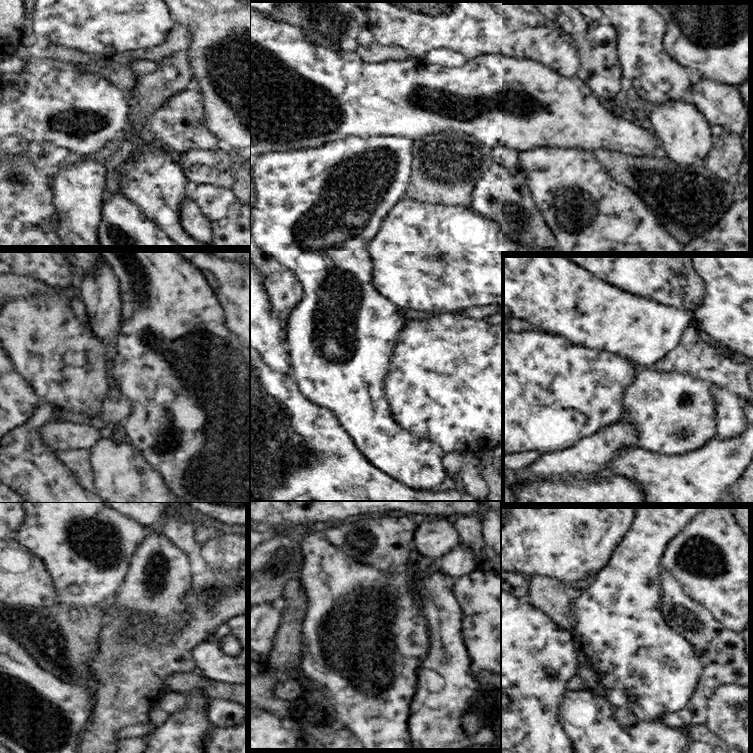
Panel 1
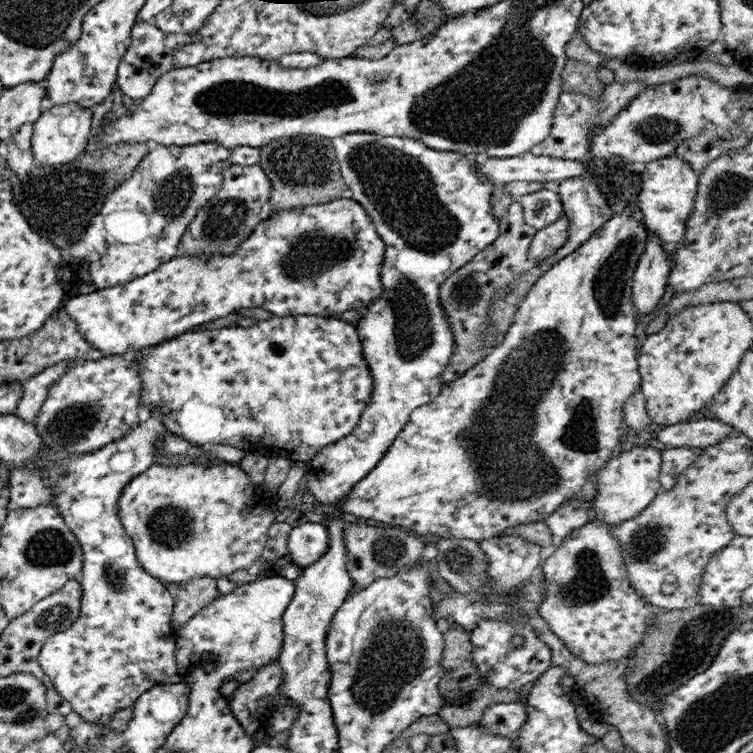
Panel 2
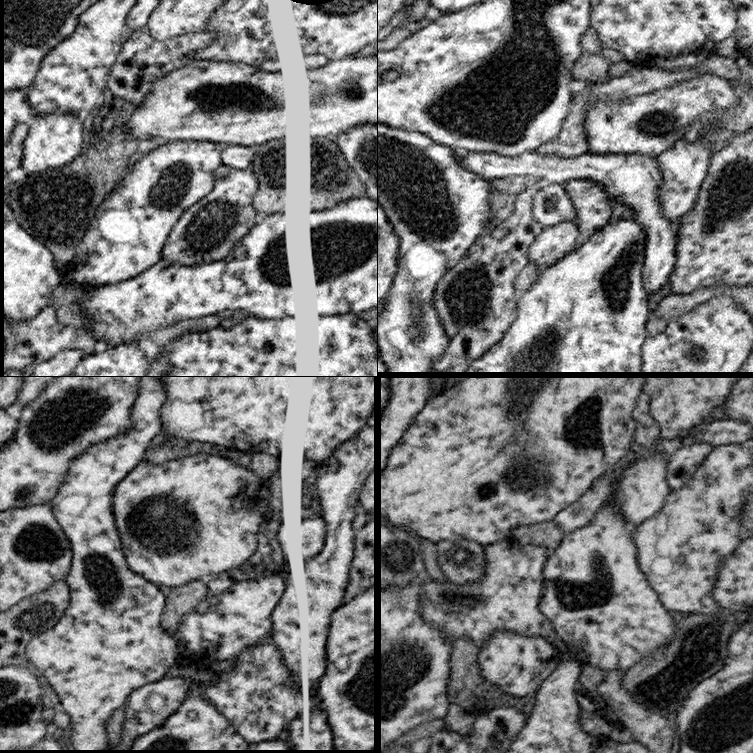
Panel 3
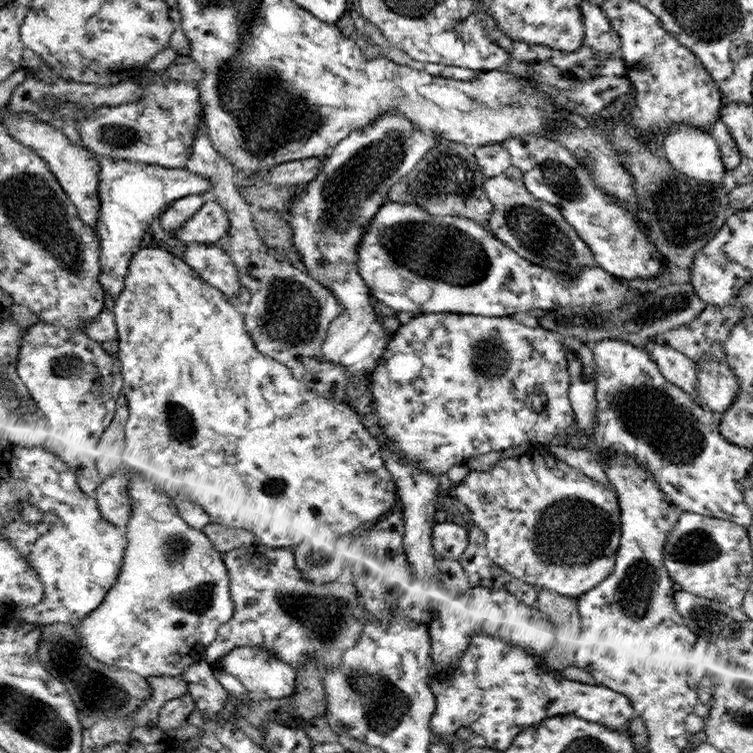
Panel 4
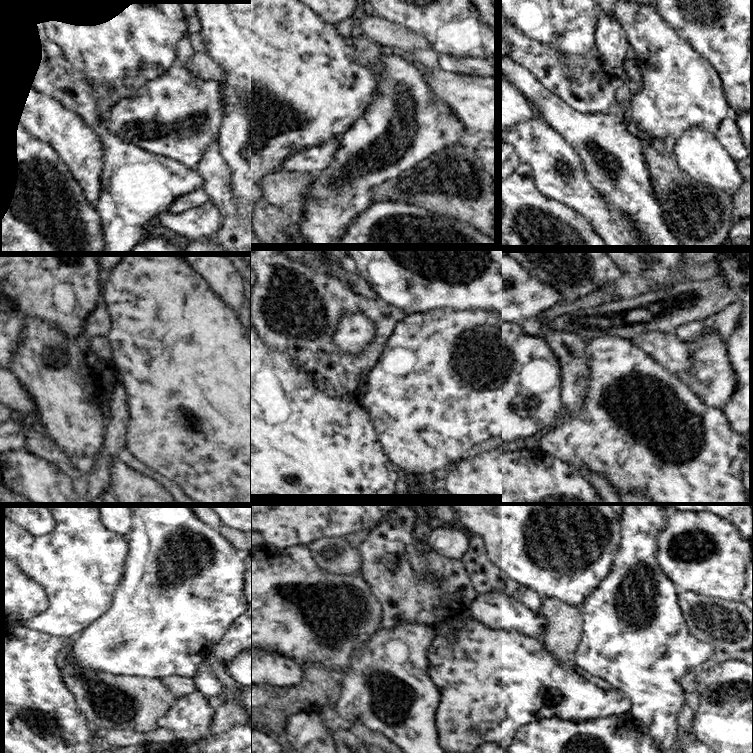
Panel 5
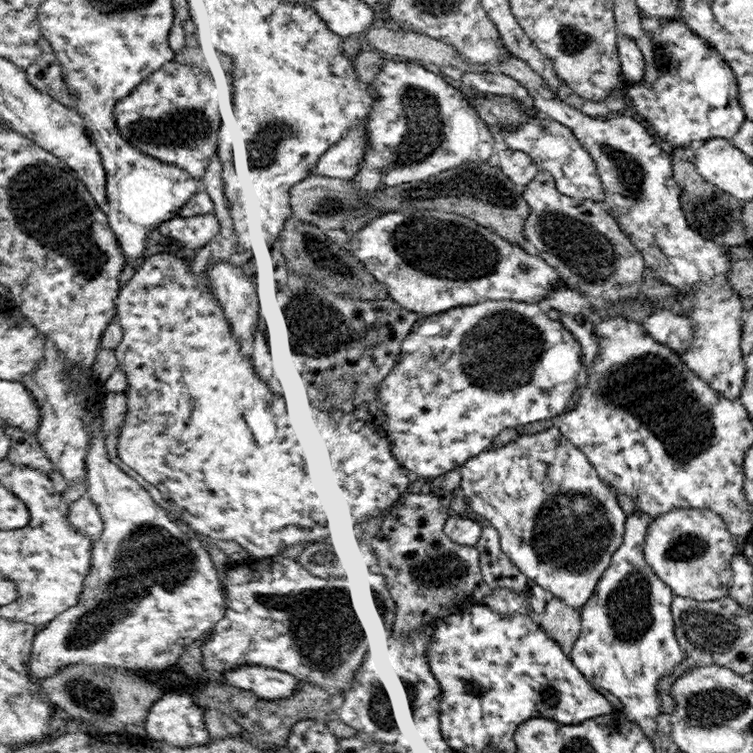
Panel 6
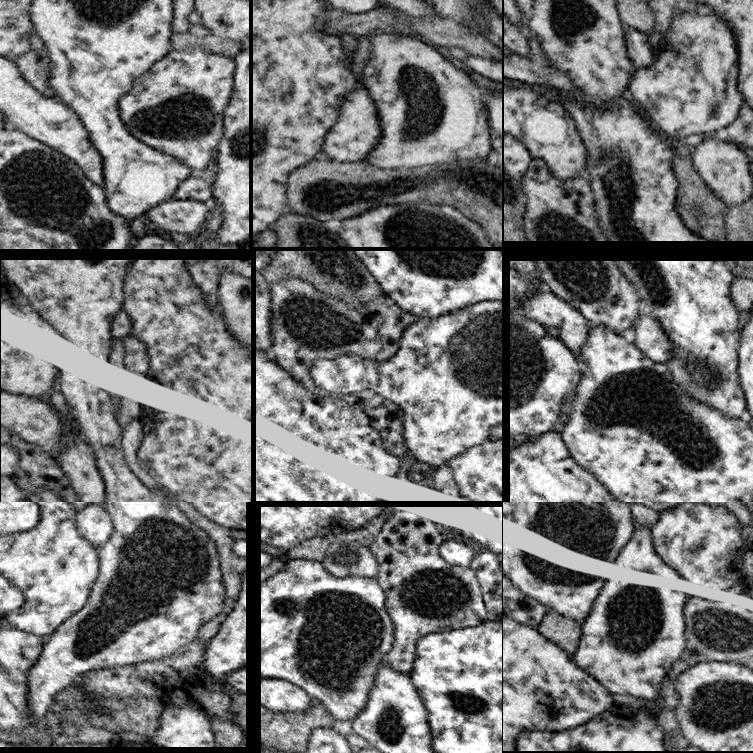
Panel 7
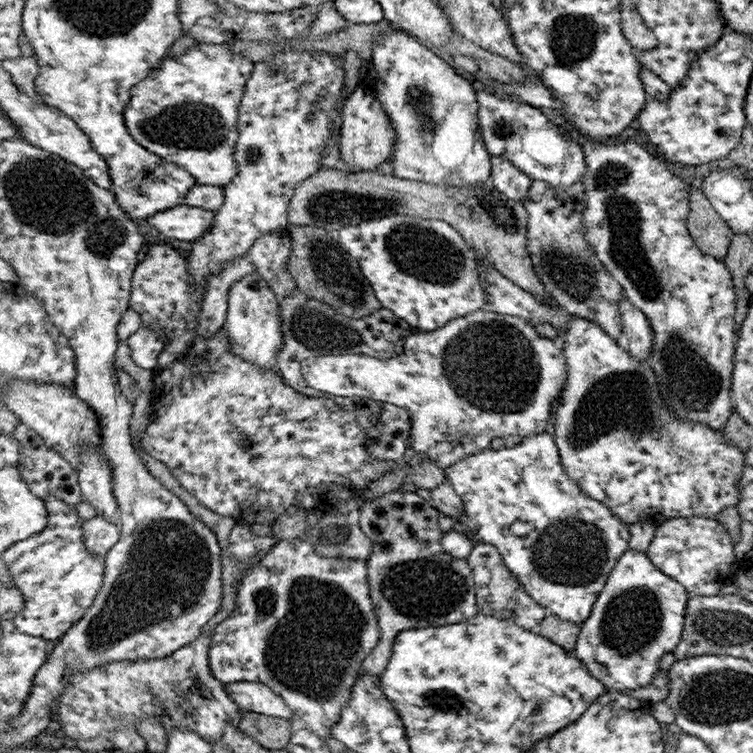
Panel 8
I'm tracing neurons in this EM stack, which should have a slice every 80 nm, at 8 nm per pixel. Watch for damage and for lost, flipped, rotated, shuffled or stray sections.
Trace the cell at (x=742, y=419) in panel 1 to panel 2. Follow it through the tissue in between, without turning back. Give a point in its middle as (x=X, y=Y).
(x=33, y=391)

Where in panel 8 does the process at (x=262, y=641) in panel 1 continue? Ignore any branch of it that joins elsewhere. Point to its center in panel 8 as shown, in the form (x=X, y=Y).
(x=251, y=697)

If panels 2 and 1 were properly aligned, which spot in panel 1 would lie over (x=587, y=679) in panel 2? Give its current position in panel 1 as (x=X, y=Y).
(x=159, y=680)

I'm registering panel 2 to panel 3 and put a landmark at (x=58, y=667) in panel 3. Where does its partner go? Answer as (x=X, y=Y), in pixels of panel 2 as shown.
(x=67, y=671)

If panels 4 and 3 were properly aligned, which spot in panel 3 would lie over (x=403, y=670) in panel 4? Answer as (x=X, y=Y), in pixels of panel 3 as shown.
(x=353, y=658)

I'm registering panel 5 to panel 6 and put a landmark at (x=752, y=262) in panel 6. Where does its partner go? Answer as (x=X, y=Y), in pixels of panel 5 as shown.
(x=735, y=273)

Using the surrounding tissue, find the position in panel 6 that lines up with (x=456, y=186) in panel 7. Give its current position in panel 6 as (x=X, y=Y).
(x=464, y=195)

